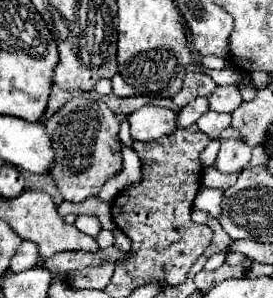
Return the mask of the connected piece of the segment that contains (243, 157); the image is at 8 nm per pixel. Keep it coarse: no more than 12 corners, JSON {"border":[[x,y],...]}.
{"border":[[240,139],[222,141],[214,161],[220,173],[240,173],[252,149]]}

